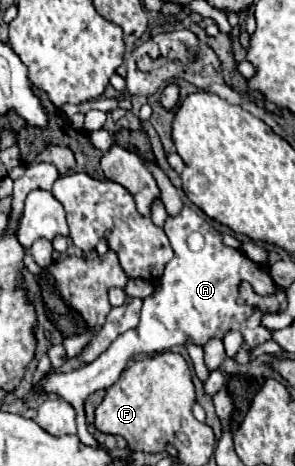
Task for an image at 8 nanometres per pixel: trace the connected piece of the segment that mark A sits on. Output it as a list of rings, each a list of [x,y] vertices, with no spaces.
[[[184,207],[176,217],[168,217],[164,233],[172,243],[174,257],[166,265],[164,275],[160,277],[162,287],[144,299],[138,327],[118,335],[94,363],[74,369],[72,373],[52,371],[38,383],[40,391],[56,393],[74,407],[78,415],[78,437],[82,439],[82,443],[96,443],[96,439],[86,429],[86,397],[98,389],[108,389],[110,385],[114,385],[120,373],[124,371],[128,359],[132,359],[134,355],[162,353],[174,345],[184,345],[188,341],[204,345],[212,337],[222,339],[228,331],[240,331],[244,343],[250,349],[256,349],[264,341],[272,339],[270,329],[260,325],[260,317],[264,313],[254,311],[254,307],[250,305],[236,303],[240,281],[248,281],[260,295],[274,291],[272,279],[266,273],[262,273],[254,261],[250,261],[242,251],[226,247],[220,239],[220,233],[190,207]]]

